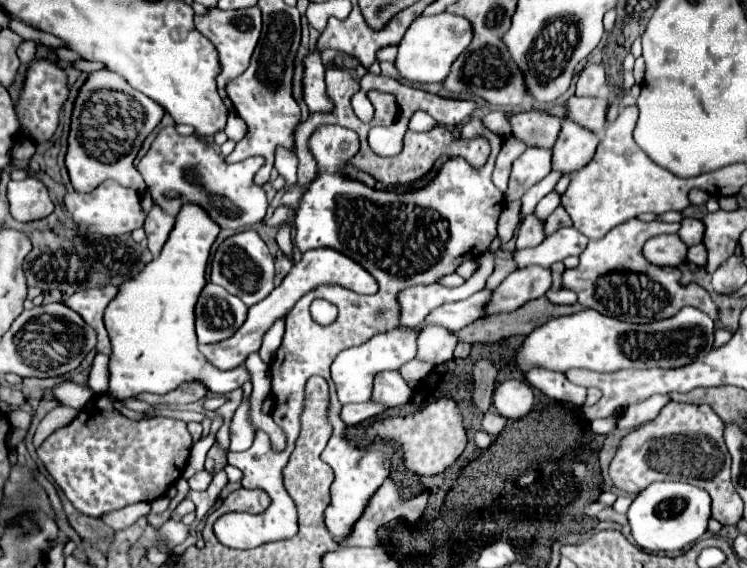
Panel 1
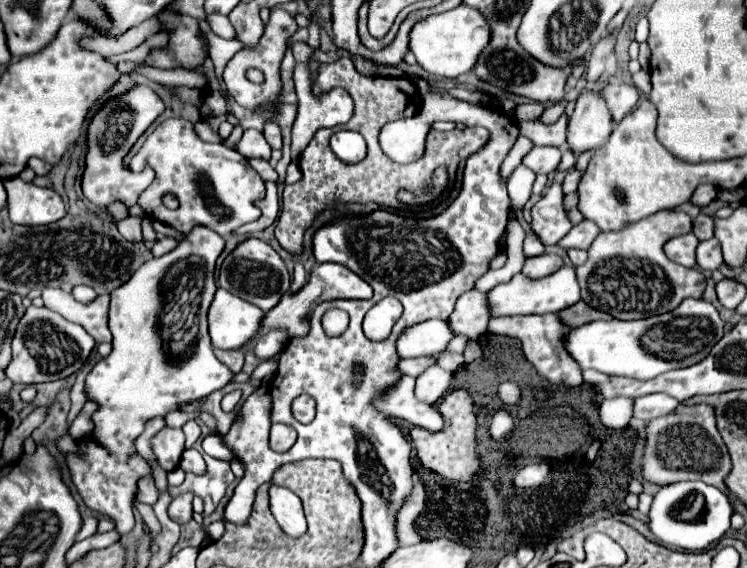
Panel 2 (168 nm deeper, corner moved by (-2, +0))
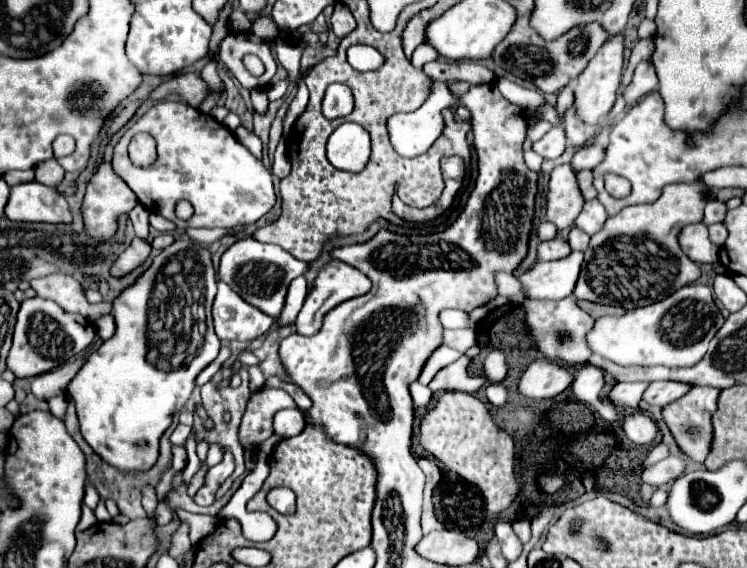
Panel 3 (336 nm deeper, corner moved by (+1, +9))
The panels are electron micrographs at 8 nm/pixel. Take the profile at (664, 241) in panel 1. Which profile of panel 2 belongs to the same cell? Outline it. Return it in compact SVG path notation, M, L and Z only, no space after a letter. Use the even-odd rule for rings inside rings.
M687 234L687 236L679 236L679 238L671 238L665 244L665 252L671 260L675 260L677 264L683 264L687 268L693 268L695 262L695 248L697 248L699 240L695 234Z

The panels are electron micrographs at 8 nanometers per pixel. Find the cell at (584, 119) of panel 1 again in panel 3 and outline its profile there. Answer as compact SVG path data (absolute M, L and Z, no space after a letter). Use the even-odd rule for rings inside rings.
M642 61L642 63L638 63L630 85L622 91L622 97L626 99L626 105L634 105L646 93L654 91L656 87L658 87L658 79L656 79L656 71L654 71L652 63L650 61Z

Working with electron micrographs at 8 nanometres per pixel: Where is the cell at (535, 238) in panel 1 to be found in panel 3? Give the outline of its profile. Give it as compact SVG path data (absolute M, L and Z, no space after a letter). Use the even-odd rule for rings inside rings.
M558 165L550 173L548 193L546 193L546 221L554 223L558 229L574 225L574 219L582 211L584 199L580 195L576 175L570 165Z

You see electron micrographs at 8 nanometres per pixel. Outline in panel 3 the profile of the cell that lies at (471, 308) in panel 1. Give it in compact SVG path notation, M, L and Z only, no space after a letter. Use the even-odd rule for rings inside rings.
M572 251L560 261L536 261L528 271L516 273L526 299L564 299L572 295L582 265L582 253Z

